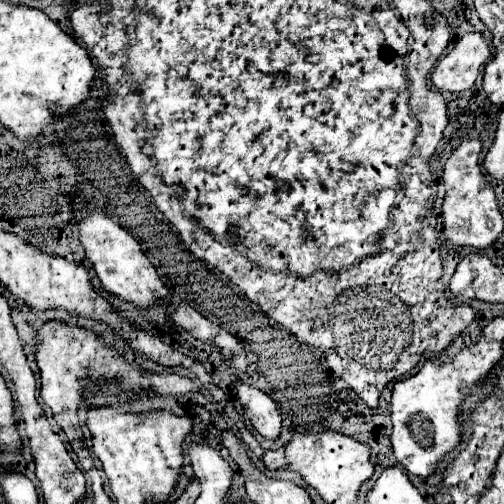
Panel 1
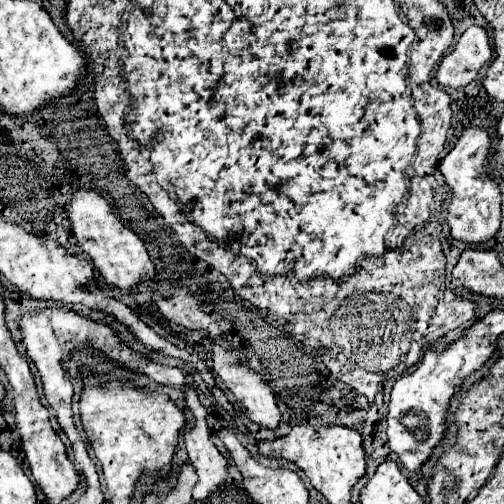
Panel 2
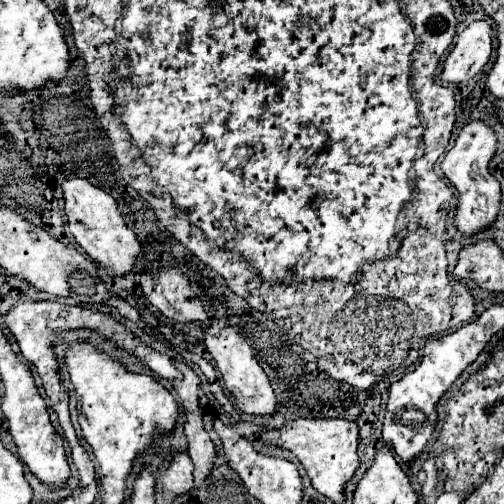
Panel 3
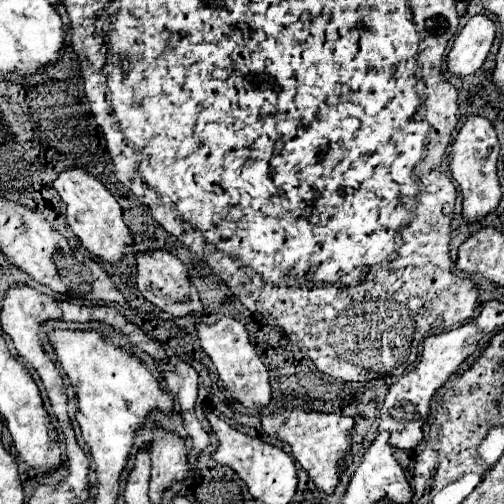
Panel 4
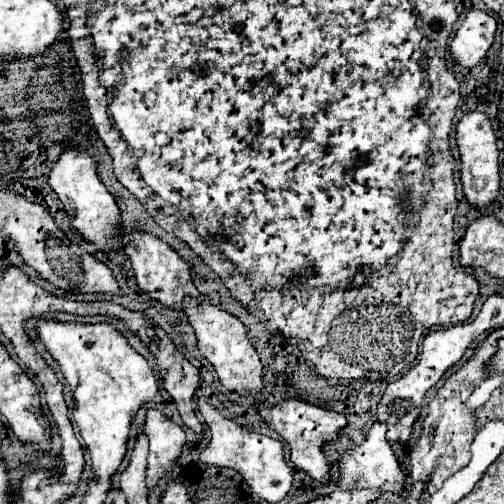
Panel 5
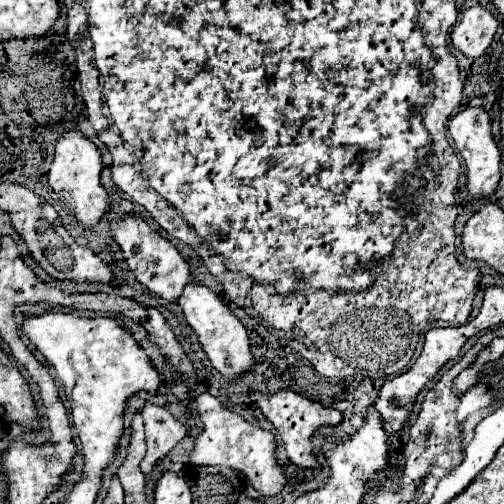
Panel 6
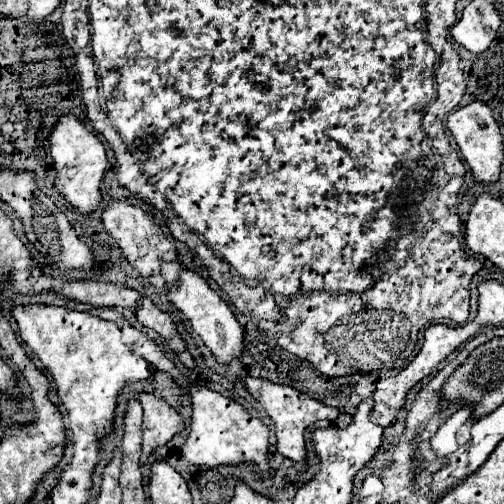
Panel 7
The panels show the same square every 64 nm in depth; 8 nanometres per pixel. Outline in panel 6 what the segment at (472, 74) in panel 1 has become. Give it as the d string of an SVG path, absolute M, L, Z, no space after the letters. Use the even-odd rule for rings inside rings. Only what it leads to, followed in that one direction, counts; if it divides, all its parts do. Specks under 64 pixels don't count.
M476 4L462 14L462 20L452 30L452 44L460 48L468 58L478 58L492 44L494 34L498 30L496 16Z

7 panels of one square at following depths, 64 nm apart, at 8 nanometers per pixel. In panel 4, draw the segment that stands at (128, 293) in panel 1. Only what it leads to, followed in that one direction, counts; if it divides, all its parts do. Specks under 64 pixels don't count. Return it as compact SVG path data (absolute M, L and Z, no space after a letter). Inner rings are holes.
M68 166L64 168L58 178L52 182L58 190L60 198L66 204L66 220L74 234L80 238L82 246L90 250L94 256L100 256L108 262L116 262L124 256L126 246L132 244L130 230L122 222L122 208L116 198L106 190L106 186L96 180L86 166Z

